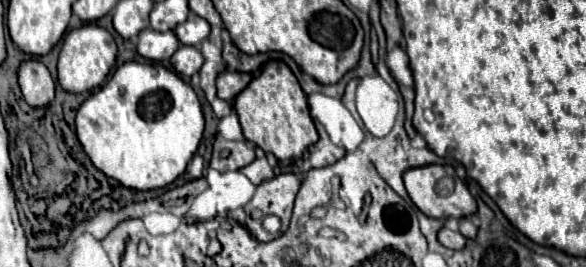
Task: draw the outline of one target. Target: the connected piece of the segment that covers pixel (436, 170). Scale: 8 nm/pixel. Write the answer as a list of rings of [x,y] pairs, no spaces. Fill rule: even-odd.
[[[426,165],[426,167],[412,167],[406,169],[404,175],[404,187],[412,199],[412,203],[428,217],[464,217],[476,211],[476,201],[474,197],[468,193],[466,185],[462,179],[458,179],[454,167],[450,165]],[[450,183],[450,185],[448,185]]]

